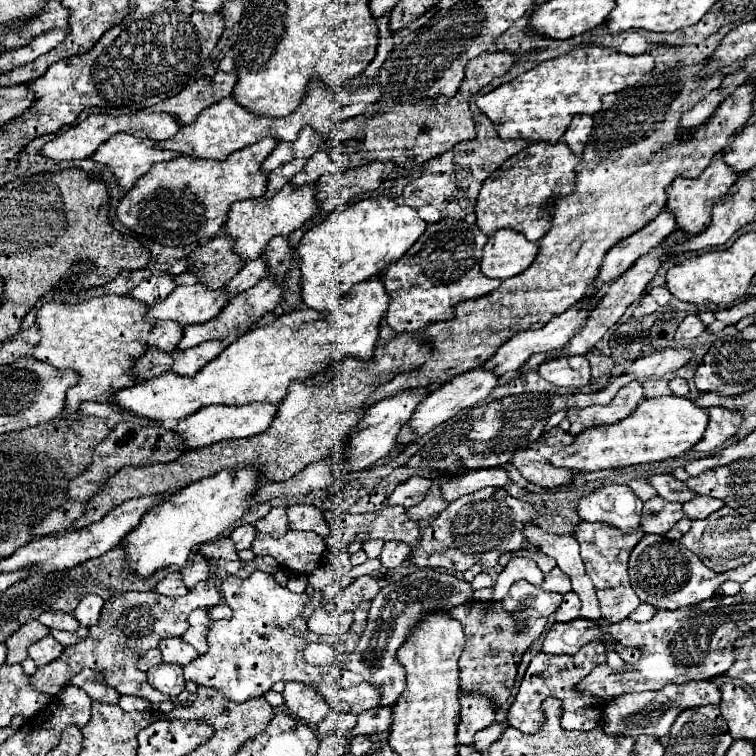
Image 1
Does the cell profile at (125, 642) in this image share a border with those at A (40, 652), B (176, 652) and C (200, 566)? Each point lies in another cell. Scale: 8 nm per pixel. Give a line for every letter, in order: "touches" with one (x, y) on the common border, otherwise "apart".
A: touches (53, 659)
B: touches (168, 637)
C: touches (198, 582)

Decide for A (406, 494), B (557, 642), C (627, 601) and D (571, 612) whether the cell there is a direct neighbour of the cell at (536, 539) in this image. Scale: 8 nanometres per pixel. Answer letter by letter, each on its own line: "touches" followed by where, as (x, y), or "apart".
A: apart
B: touches (590, 619)
C: touches (588, 576)
D: touches (580, 601)

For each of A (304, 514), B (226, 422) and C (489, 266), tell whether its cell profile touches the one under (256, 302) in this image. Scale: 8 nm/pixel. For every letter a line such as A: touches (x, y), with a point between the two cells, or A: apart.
A: apart
B: apart
C: apart

